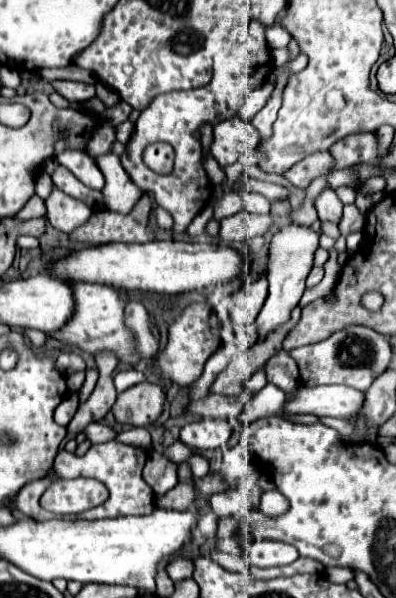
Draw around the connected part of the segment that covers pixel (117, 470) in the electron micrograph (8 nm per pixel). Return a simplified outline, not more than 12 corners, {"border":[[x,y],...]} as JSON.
{"border":[[119,441],[81,457],[59,451],[59,477],[93,477],[103,505],[73,519],[149,515],[155,495],[141,477],[147,453]]}

